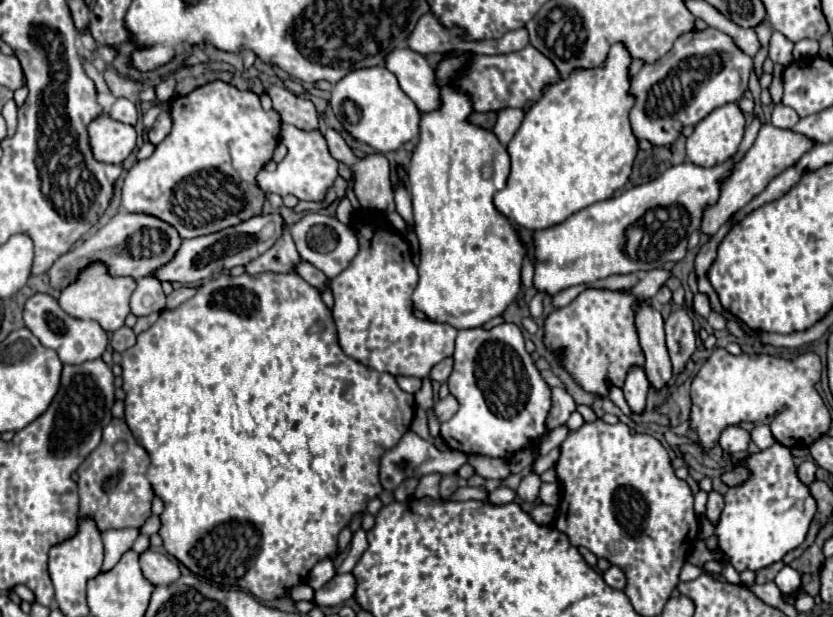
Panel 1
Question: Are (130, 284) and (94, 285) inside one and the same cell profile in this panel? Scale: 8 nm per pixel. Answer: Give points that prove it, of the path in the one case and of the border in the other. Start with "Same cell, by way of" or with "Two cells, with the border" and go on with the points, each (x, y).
Same cell, by way of (94, 284)

